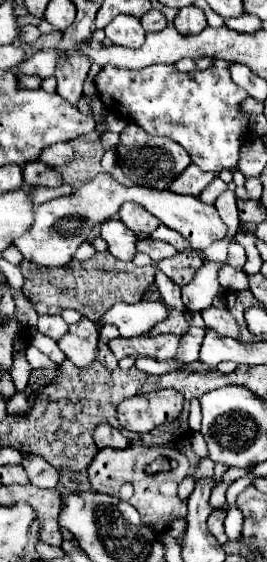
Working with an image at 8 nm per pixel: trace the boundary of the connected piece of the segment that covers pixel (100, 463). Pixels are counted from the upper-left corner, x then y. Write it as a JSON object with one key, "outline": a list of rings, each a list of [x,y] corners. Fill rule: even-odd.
{"outline":[[[140,442],[130,444],[124,450],[102,448],[88,466],[88,478],[96,492],[118,496],[120,486],[124,482],[132,482],[134,496],[130,498],[130,504],[140,512],[142,522],[156,534],[168,532],[170,522],[186,518],[186,504],[178,498],[176,492],[178,484],[186,478],[188,472],[190,472],[190,462],[176,448],[162,448],[162,446],[146,448]]]}

